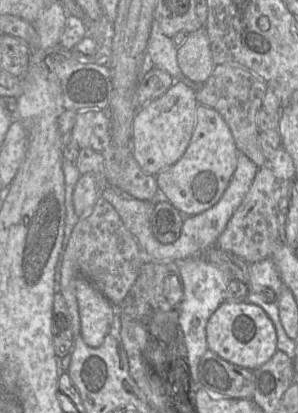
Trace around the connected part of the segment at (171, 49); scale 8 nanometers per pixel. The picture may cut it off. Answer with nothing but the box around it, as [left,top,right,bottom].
[147,19,194,88]

